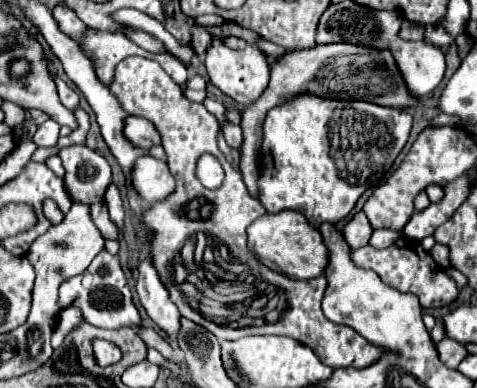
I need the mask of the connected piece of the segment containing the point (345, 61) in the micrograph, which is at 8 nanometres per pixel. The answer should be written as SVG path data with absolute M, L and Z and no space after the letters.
M326 44L326 46L314 46L306 50L290 50L284 52L284 56L272 60L270 64L270 84L268 90L242 112L242 130L244 130L244 144L242 144L242 158L240 158L240 170L244 176L244 184L248 192L256 198L258 188L258 162L256 154L262 142L262 124L266 118L266 112L274 106L282 106L296 98L298 94L310 92L320 98L348 98L348 100L366 100L380 106L392 106L392 108L404 108L412 106L416 100L408 94L404 80L394 64L394 58L390 52L378 52L374 48L366 46L354 46L354 44Z

